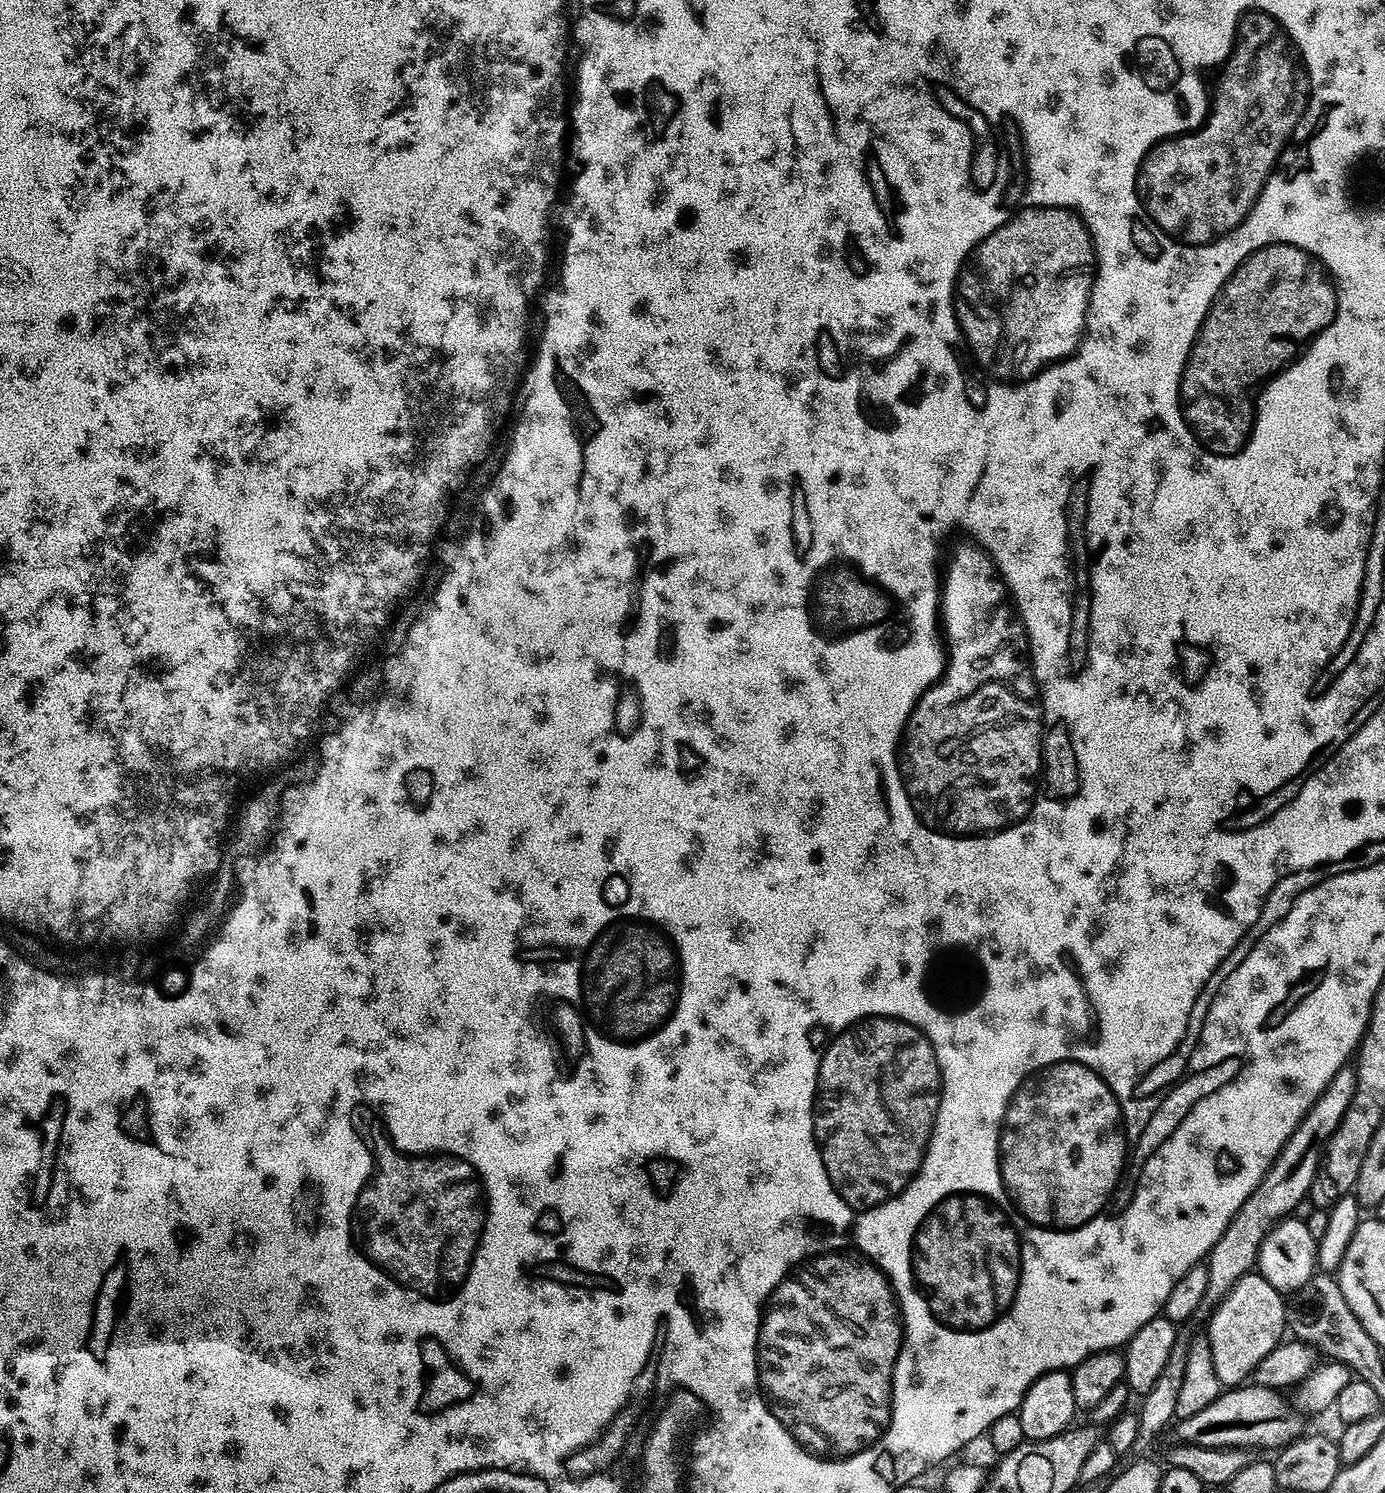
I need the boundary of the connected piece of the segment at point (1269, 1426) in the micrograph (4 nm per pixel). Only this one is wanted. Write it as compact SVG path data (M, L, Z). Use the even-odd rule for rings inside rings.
M1241 1386L1225 1391L1202 1413L1179 1421L1179 1439L1203 1448L1276 1448L1283 1450L1305 1435L1304 1416L1295 1403L1287 1400L1283 1391L1259 1386ZM1300 1412L1301 1413L1300 1413ZM1304 1415L1304 1416L1303 1416Z

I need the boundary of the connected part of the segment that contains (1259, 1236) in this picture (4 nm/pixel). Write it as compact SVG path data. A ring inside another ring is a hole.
M1345 1066L1332 1079L1328 1089L1321 1094L1319 1102L1308 1112L1308 1117L1298 1126L1298 1130L1290 1138L1290 1142L1282 1150L1268 1177L1260 1183L1260 1189L1242 1206L1242 1210L1232 1220L1226 1234L1214 1246L1211 1256L1206 1261L1210 1274L1210 1290L1206 1290L1204 1308L1215 1310L1242 1278L1253 1275L1260 1262L1260 1251L1268 1235L1279 1224L1293 1215L1292 1212L1300 1203L1309 1199L1316 1176L1322 1167L1322 1149L1332 1139L1342 1118L1348 1113L1356 1093L1356 1073L1351 1067Z

